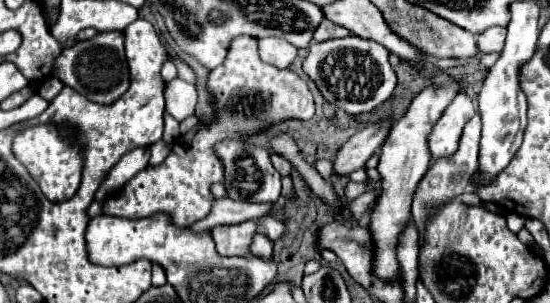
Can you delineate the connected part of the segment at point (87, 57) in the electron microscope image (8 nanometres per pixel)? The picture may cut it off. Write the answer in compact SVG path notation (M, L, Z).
M94 28L81 30L78 40L82 42L76 42L74 46L64 48L62 54L54 60L52 72L66 86L74 88L78 94L86 96L88 100L98 102L98 104L110 104L116 98L120 98L130 86L128 64L124 56L124 32L112 30L112 32L98 32L96 36L94 34L96 34Z

